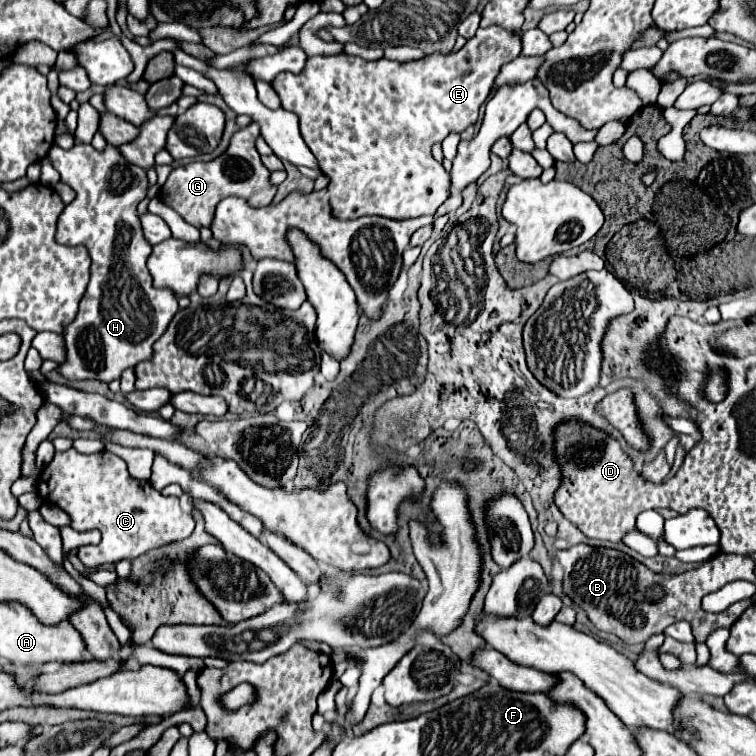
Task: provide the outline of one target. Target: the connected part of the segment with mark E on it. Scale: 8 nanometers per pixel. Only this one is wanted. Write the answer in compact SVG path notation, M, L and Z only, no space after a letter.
M489 26L487 30L479 28L477 34L473 38L467 40L467 44L461 50L453 50L449 54L427 54L419 60L411 60L411 62L397 62L397 60L373 60L367 62L363 58L357 56L349 56L349 54L335 54L335 56L313 56L307 58L307 68L301 70L299 74L291 74L291 72L283 72L277 74L277 78L271 82L273 90L279 94L281 98L281 106L289 112L295 112L299 116L299 124L301 124L301 134L309 146L309 150L315 154L315 158L319 160L319 168L321 172L329 178L329 196L331 196L331 208L333 214L337 218L359 218L365 214L377 214L377 216L385 216L385 218L395 218L395 220L405 220L405 218L417 218L423 214L435 214L435 210L441 206L441 202L447 200L447 186L449 186L449 172L443 170L443 166L439 162L435 162L435 158L431 156L431 148L433 144L441 142L447 134L451 132L463 132L467 126L475 124L479 118L479 108L481 104L489 98L491 92L491 84L495 80L495 76L499 74L501 66L511 62L513 58L517 58L521 54L521 38L509 34L507 30L499 28L499 26Z

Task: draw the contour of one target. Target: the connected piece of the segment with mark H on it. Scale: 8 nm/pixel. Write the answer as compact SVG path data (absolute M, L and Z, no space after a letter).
M107 144L103 152L97 152L93 146L73 146L71 150L61 150L59 146L53 146L49 150L49 160L61 174L61 182L69 184L75 190L75 200L63 208L63 214L59 214L55 240L69 246L83 244L93 260L89 284L79 302L79 314L75 316L75 322L71 322L71 326L67 326L67 330L63 330L61 334L65 342L65 362L57 366L57 372L67 380L93 378L101 382L113 382L121 378L123 370L135 368L139 362L151 360L151 344L167 328L163 320L165 292L153 286L151 274L145 266L151 254L151 244L143 238L137 214L137 202L145 198L145 190L149 184L147 174L143 168L123 160L123 156L111 144Z

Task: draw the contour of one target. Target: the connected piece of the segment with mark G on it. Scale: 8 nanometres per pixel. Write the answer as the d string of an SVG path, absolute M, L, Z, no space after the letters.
M253 120L249 126L237 130L231 136L227 150L211 162L191 162L185 166L177 166L171 170L165 186L159 192L163 204L173 208L187 224L195 228L209 228L215 218L215 206L227 196L241 196L253 208L269 206L277 186L271 184L271 172L259 158L255 148L255 140L259 136L259 124Z

